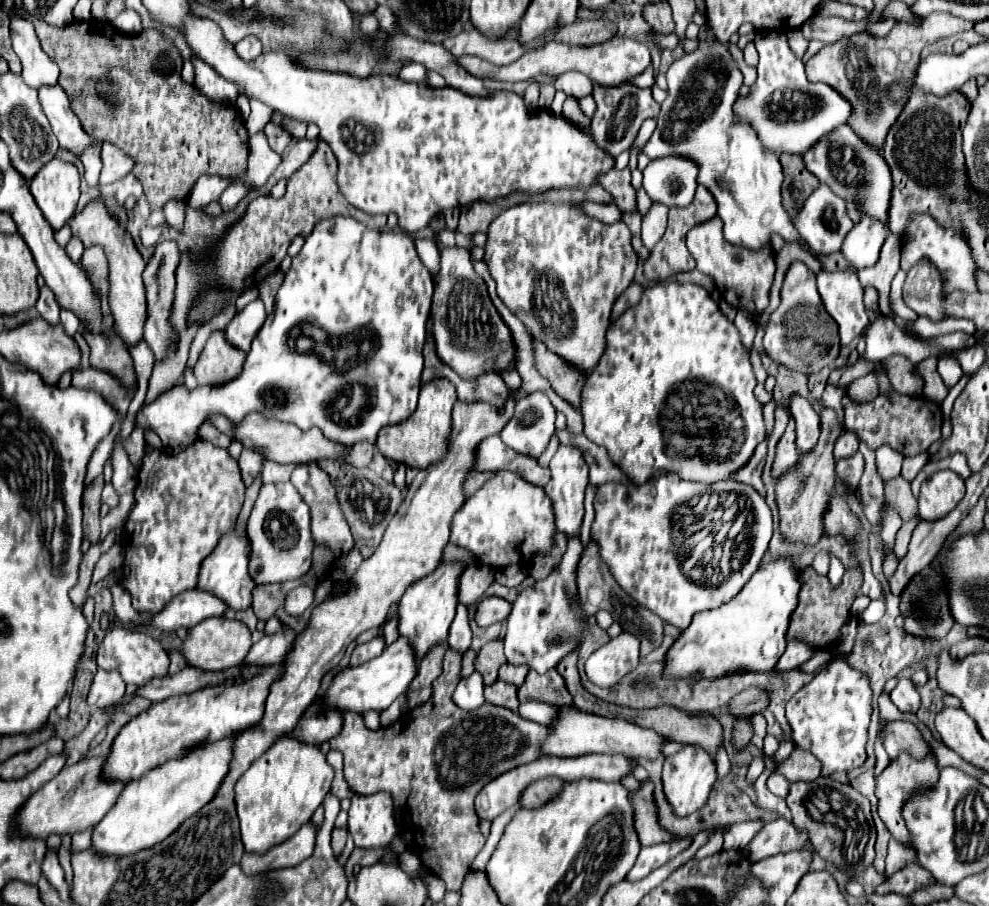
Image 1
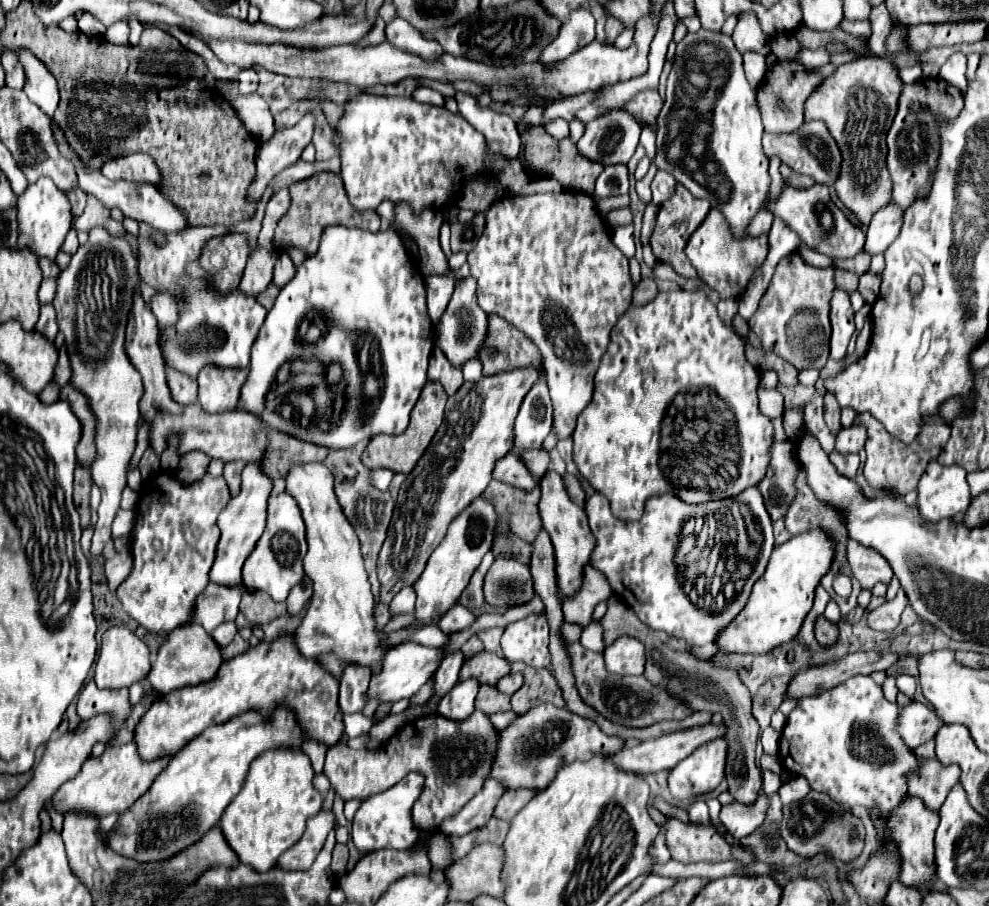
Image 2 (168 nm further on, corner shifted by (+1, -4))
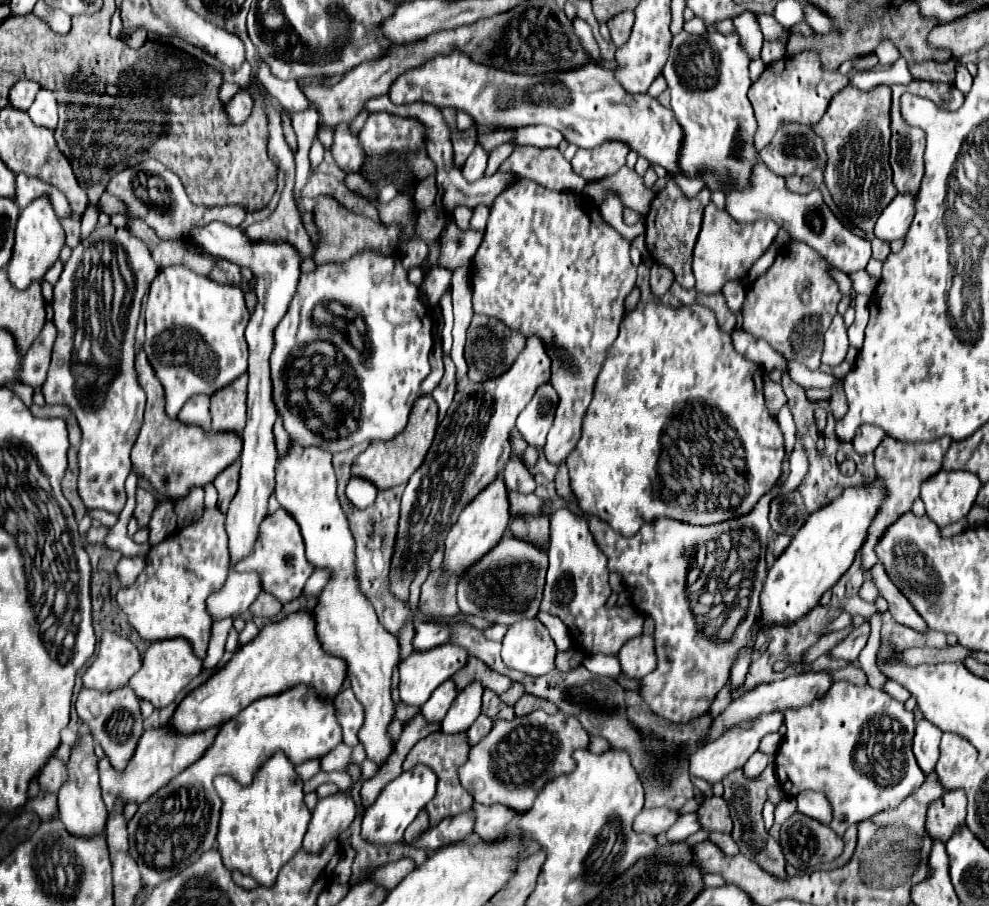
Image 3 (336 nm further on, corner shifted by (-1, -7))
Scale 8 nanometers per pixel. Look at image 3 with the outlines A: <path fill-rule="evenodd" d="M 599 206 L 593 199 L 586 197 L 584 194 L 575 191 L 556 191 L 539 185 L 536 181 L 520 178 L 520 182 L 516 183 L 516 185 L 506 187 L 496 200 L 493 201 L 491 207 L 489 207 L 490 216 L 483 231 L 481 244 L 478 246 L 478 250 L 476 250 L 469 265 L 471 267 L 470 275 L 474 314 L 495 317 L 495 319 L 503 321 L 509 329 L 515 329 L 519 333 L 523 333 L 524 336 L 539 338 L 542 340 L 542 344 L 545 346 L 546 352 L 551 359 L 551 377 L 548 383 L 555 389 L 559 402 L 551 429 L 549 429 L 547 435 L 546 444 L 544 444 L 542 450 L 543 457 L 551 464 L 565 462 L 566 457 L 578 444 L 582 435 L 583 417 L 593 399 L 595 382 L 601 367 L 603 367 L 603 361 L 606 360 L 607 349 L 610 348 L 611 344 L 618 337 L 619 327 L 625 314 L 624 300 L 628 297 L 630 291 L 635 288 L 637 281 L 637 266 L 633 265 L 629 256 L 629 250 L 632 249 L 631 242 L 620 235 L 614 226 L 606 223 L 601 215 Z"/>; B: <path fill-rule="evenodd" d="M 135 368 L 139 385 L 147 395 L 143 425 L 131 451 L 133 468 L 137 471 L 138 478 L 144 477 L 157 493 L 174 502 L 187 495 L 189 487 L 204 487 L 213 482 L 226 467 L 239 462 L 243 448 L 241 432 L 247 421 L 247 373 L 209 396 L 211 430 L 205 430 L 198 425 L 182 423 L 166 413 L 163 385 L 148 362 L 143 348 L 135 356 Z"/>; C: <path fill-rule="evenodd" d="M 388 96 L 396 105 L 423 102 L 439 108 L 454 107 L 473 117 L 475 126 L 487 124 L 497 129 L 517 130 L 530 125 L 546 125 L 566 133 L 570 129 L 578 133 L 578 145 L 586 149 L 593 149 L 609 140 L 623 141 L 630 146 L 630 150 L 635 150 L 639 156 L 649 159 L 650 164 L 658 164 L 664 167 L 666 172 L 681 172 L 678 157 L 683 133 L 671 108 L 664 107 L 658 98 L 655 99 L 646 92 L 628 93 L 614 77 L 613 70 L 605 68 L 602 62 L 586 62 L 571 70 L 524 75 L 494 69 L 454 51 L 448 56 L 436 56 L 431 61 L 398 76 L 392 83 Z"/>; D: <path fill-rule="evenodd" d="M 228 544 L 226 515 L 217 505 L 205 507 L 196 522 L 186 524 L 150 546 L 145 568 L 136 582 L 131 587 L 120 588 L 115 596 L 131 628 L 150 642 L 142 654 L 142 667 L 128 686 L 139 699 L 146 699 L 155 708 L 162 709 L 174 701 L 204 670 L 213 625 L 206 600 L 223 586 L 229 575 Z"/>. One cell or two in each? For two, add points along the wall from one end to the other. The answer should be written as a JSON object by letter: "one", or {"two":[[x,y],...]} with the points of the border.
{"A":"one","B":{"two":[[211,430],[233,430],[240,434]]},"C":"one","D":{"two":[[150,643],[153,640],[182,636],[191,645],[193,650],[203,658]]}}

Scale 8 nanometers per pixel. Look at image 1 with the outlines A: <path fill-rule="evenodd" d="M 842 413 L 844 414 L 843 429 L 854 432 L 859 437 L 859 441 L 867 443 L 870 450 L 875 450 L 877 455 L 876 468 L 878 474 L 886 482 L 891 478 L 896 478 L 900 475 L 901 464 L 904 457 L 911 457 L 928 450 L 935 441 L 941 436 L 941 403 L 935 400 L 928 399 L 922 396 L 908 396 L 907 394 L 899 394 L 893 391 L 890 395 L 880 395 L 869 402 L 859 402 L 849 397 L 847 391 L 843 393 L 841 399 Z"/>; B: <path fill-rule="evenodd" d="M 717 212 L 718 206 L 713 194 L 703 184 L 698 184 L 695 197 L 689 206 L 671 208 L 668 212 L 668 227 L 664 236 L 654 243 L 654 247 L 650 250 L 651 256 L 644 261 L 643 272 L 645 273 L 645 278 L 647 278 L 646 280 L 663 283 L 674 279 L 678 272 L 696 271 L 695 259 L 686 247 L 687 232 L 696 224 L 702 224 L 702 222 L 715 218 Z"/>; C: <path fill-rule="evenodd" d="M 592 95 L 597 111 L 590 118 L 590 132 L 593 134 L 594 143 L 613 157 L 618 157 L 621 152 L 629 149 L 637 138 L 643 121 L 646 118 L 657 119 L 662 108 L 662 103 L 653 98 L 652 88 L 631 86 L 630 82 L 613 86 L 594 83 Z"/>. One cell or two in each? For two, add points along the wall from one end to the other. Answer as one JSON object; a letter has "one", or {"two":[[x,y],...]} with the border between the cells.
{"A":{"two":[[876,451],[886,442],[894,447],[903,457]]},"B":"one","C":"one"}

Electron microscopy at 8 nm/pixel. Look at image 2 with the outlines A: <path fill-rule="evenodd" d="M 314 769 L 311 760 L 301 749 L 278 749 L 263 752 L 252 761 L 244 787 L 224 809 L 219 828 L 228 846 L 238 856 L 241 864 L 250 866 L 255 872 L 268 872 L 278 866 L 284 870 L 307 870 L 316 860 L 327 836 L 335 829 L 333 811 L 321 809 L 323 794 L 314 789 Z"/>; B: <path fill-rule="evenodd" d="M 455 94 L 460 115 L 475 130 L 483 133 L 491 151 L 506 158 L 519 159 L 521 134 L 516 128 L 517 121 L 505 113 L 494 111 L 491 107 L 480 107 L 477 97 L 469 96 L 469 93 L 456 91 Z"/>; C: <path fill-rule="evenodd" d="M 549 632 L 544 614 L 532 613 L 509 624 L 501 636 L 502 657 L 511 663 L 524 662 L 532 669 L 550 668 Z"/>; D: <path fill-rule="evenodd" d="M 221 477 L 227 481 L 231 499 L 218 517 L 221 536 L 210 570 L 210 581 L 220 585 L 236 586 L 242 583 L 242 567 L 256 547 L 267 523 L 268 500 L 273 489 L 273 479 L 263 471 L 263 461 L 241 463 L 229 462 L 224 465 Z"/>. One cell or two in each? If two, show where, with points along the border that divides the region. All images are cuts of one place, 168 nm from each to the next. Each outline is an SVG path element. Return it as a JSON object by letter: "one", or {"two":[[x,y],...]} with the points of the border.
{"A":{"two":[[321,809],[306,820],[304,831],[277,859],[277,865]]},"B":"one","C":"one","D":{"two":[[245,463],[240,472],[239,492],[231,497]]}}

